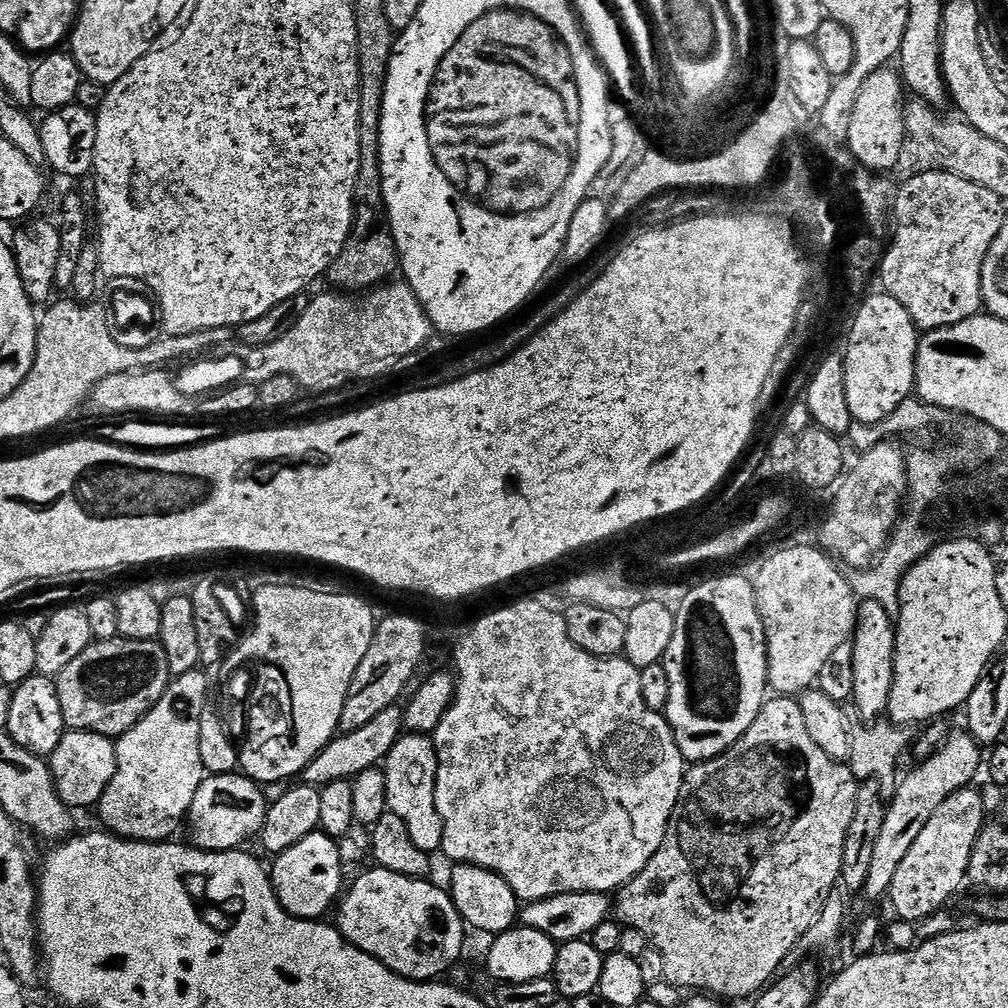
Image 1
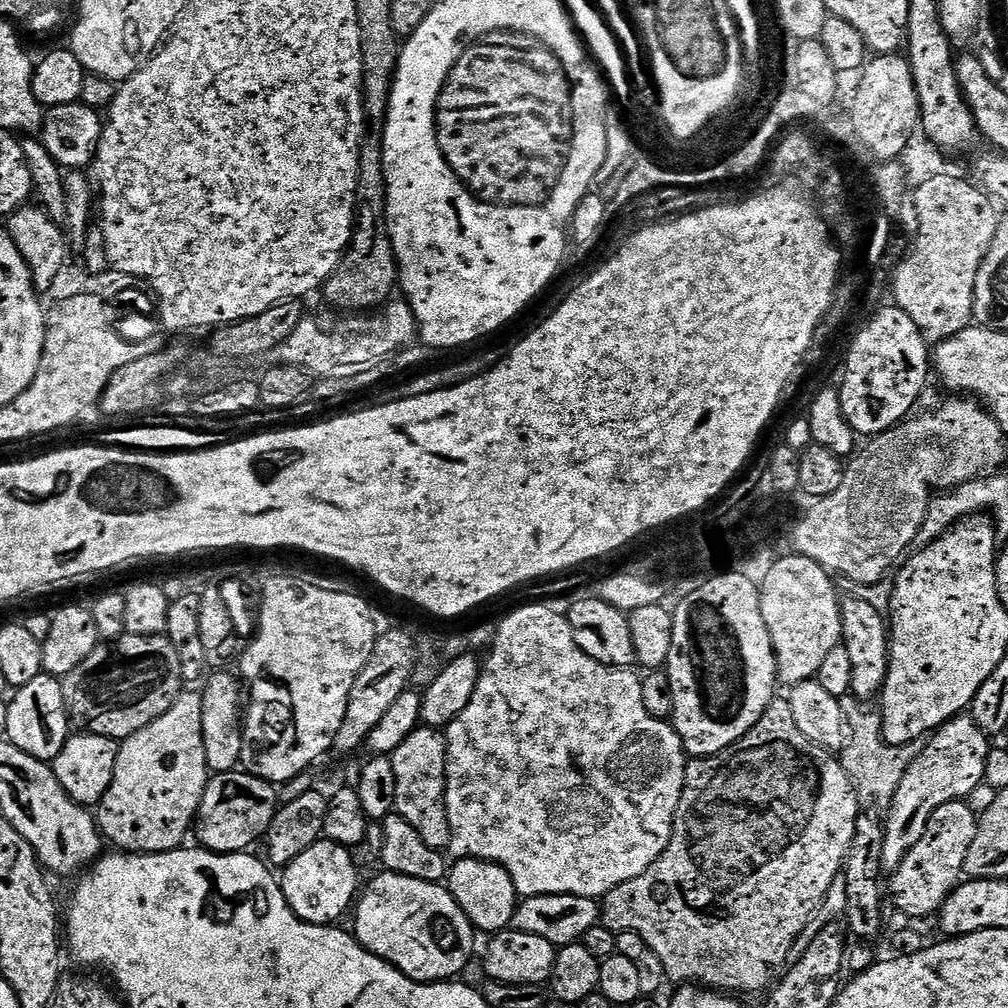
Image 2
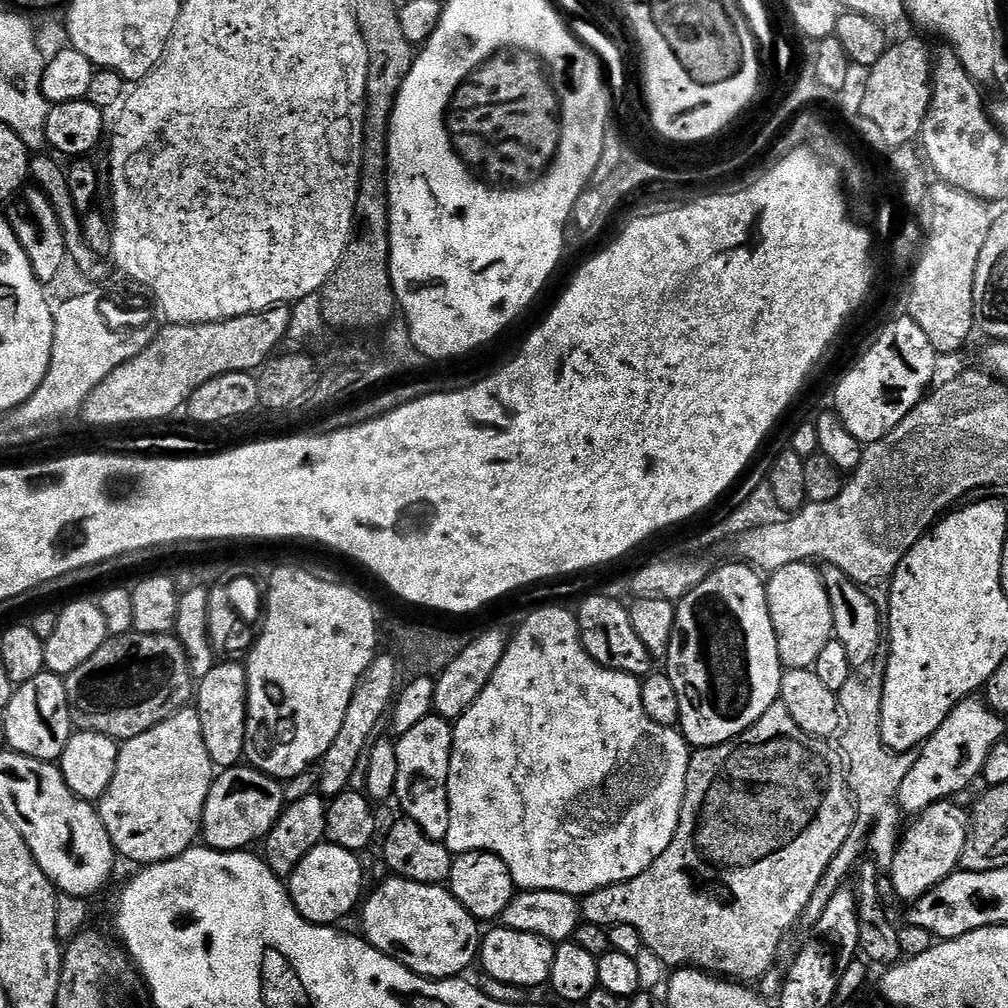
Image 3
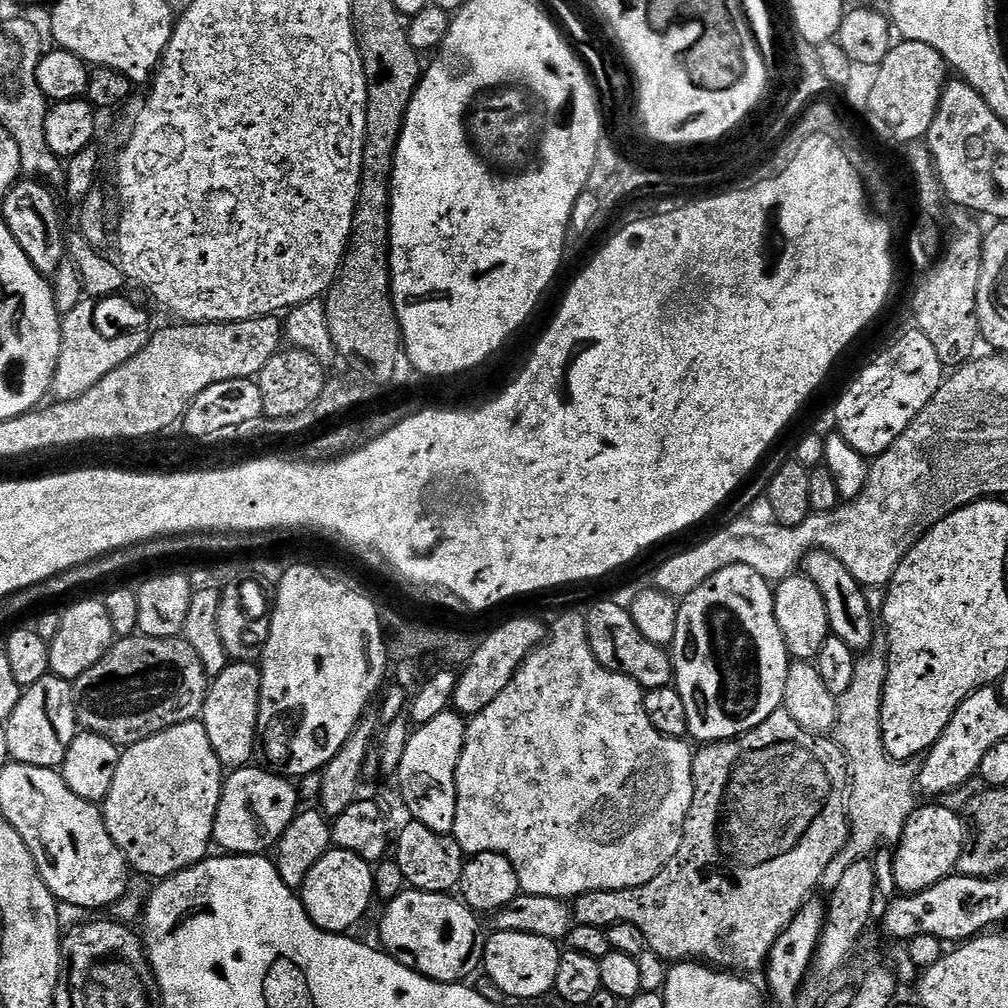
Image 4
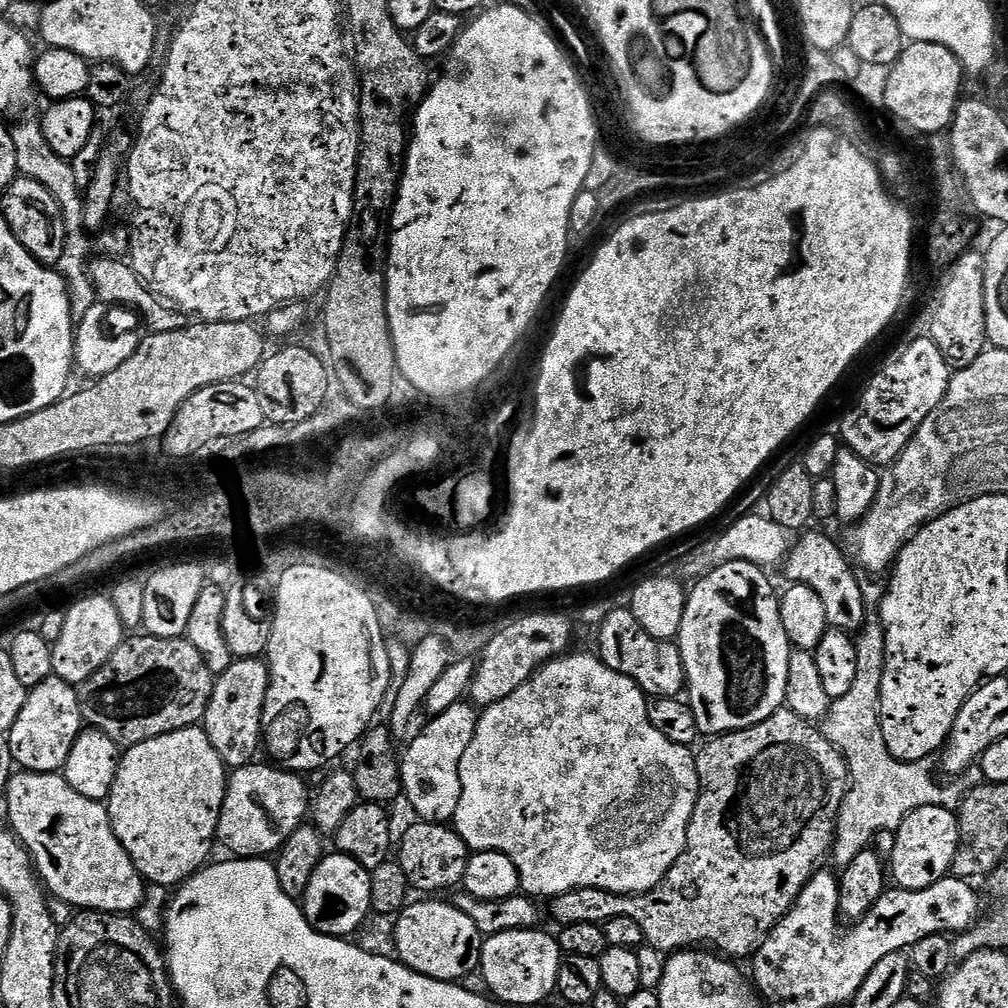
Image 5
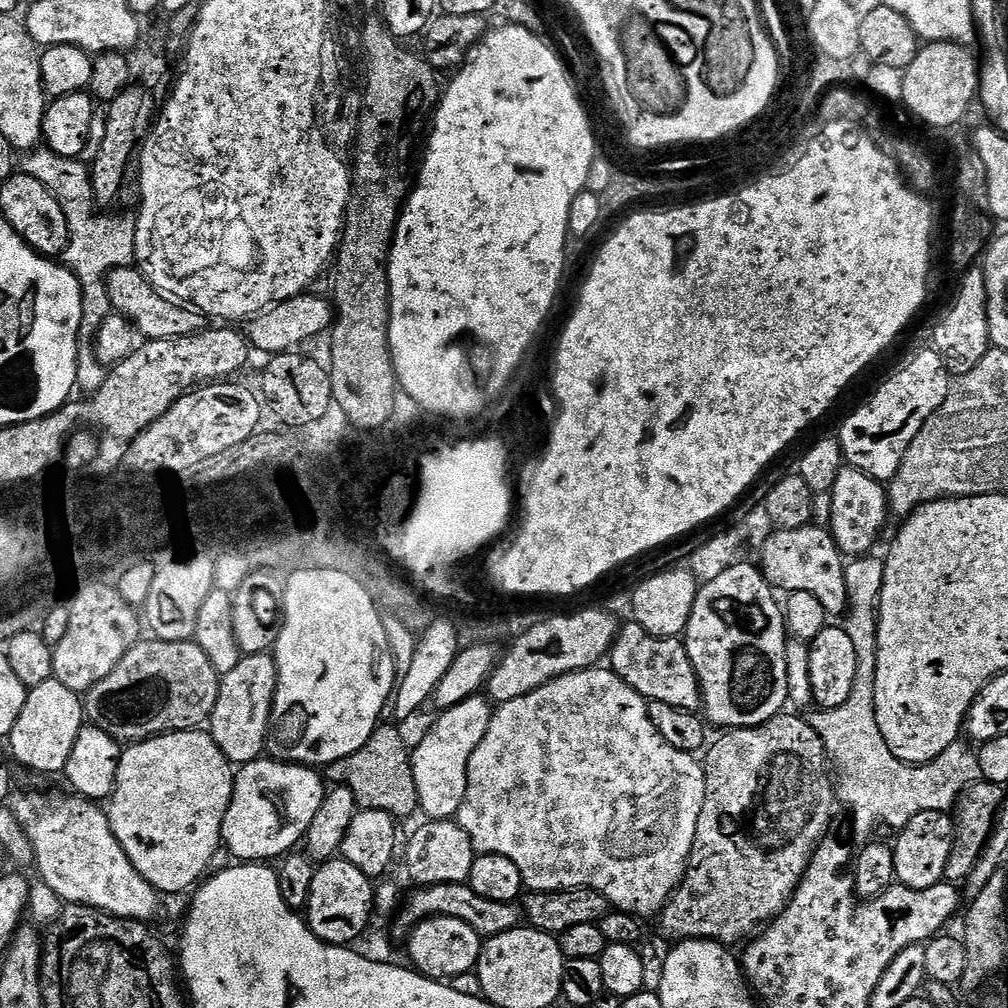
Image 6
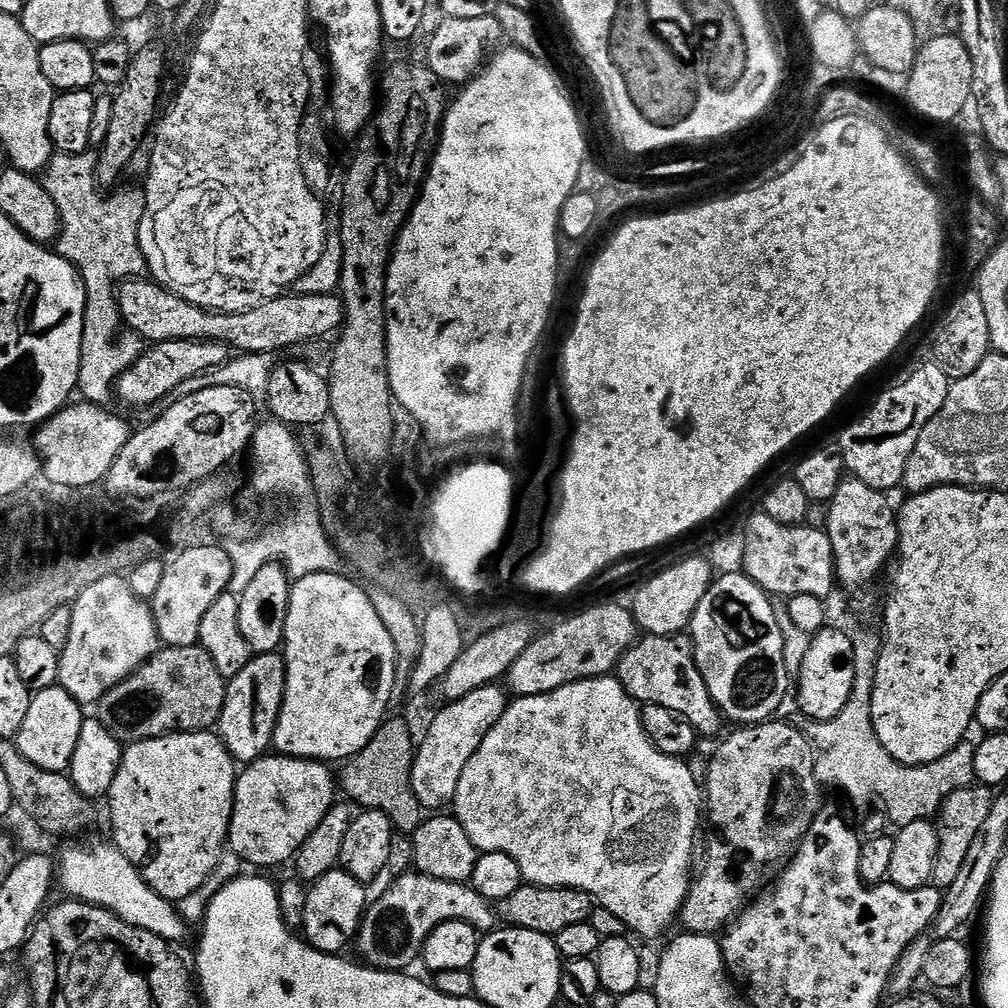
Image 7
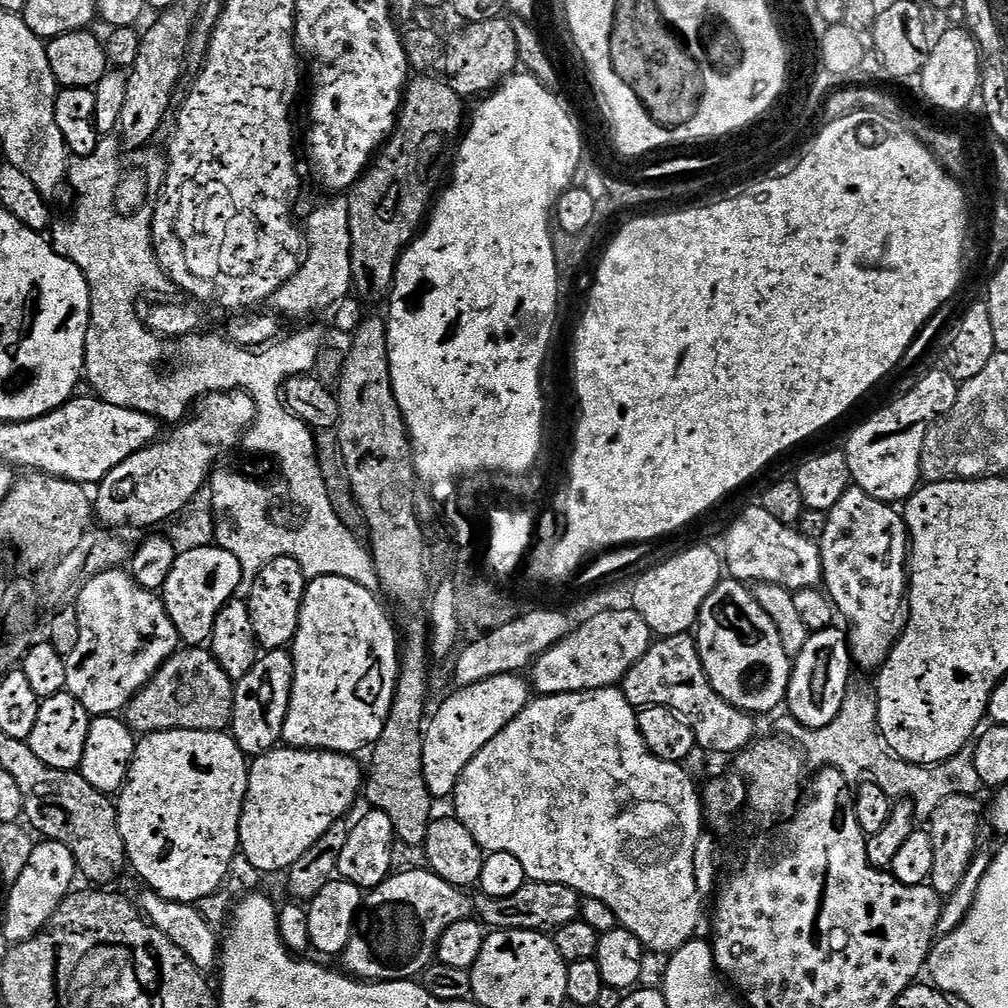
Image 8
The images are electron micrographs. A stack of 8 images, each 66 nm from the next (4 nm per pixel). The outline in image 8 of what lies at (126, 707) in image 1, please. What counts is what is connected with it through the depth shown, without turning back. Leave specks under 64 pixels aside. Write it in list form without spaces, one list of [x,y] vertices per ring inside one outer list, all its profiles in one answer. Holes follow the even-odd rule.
[[[184,646],[152,675],[152,681],[141,692],[136,693],[124,709],[122,719],[136,734],[165,732],[171,728],[223,732],[232,723],[233,691],[233,680],[207,647]]]

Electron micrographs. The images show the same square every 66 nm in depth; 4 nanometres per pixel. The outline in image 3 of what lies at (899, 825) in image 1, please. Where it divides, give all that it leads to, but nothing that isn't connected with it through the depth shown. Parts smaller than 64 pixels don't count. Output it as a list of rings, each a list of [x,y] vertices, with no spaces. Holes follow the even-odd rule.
[[[980,698],[961,700],[956,704],[942,726],[938,726],[938,730],[934,730],[934,734],[920,745],[912,760],[910,774],[906,774],[902,782],[898,801],[901,813],[919,814],[932,804],[951,801],[975,780],[981,779],[986,754],[990,754],[990,750],[1005,739],[1005,721],[983,699],[976,699]]]

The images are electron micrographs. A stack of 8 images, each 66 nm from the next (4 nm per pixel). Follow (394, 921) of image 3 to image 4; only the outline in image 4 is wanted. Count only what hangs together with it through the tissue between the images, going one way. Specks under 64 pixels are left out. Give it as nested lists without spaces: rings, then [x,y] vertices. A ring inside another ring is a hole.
[[[403,890],[380,916],[379,947],[402,966],[439,984],[467,981],[482,964],[482,935],[477,913],[455,895]]]

